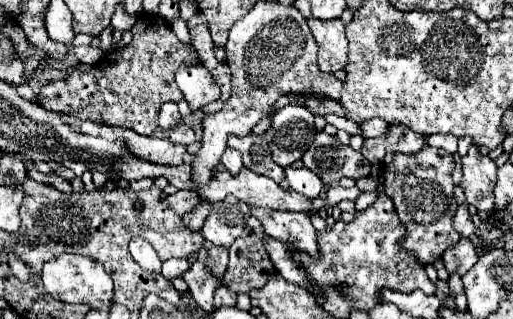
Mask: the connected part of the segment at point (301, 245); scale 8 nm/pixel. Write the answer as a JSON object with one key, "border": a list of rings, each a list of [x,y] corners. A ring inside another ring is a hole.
{"border":[[[250,208],[250,212],[262,222],[268,236],[294,246],[310,258],[322,258],[316,230],[310,221],[310,212],[282,212],[266,208]]]}

